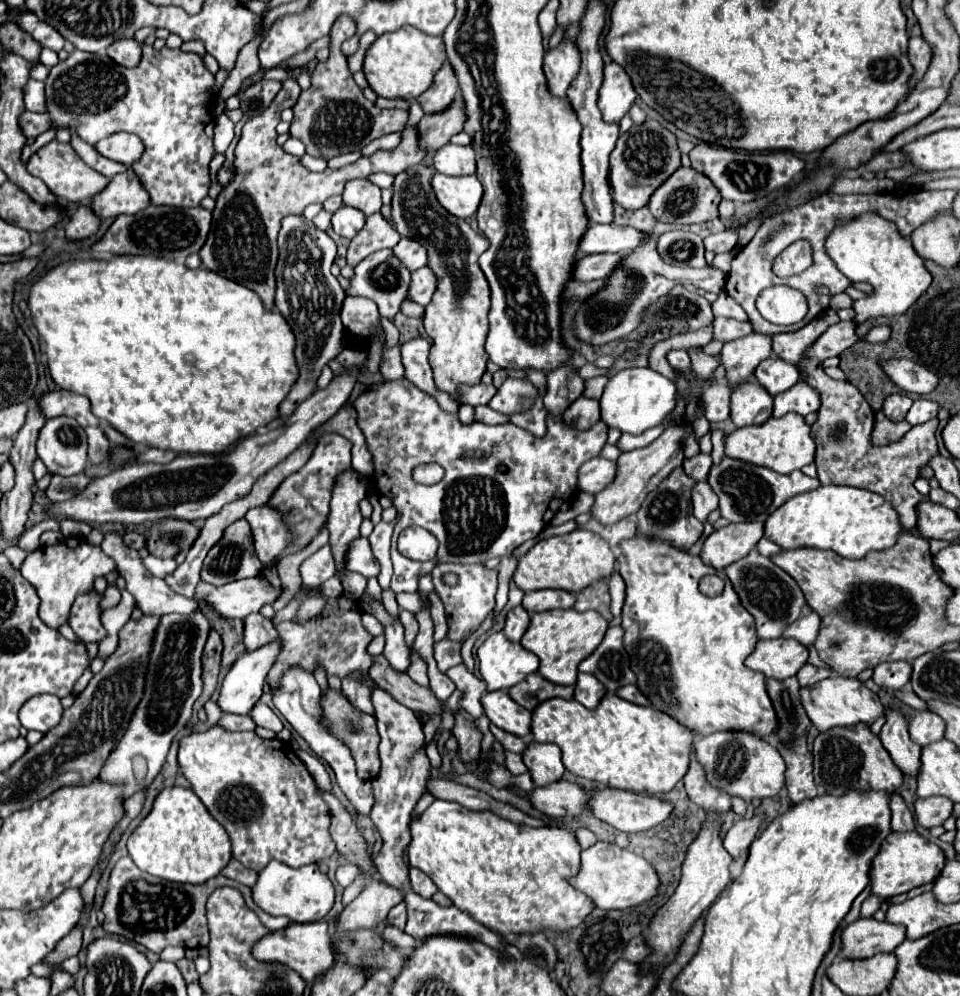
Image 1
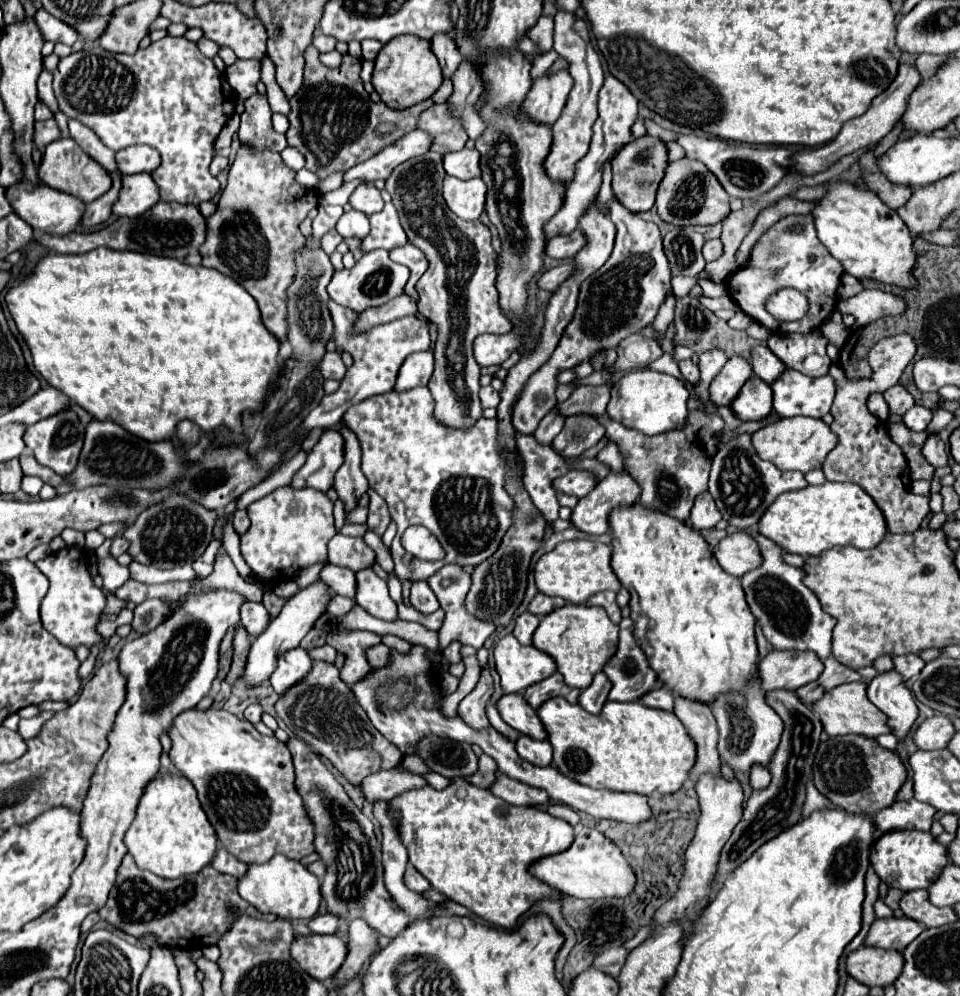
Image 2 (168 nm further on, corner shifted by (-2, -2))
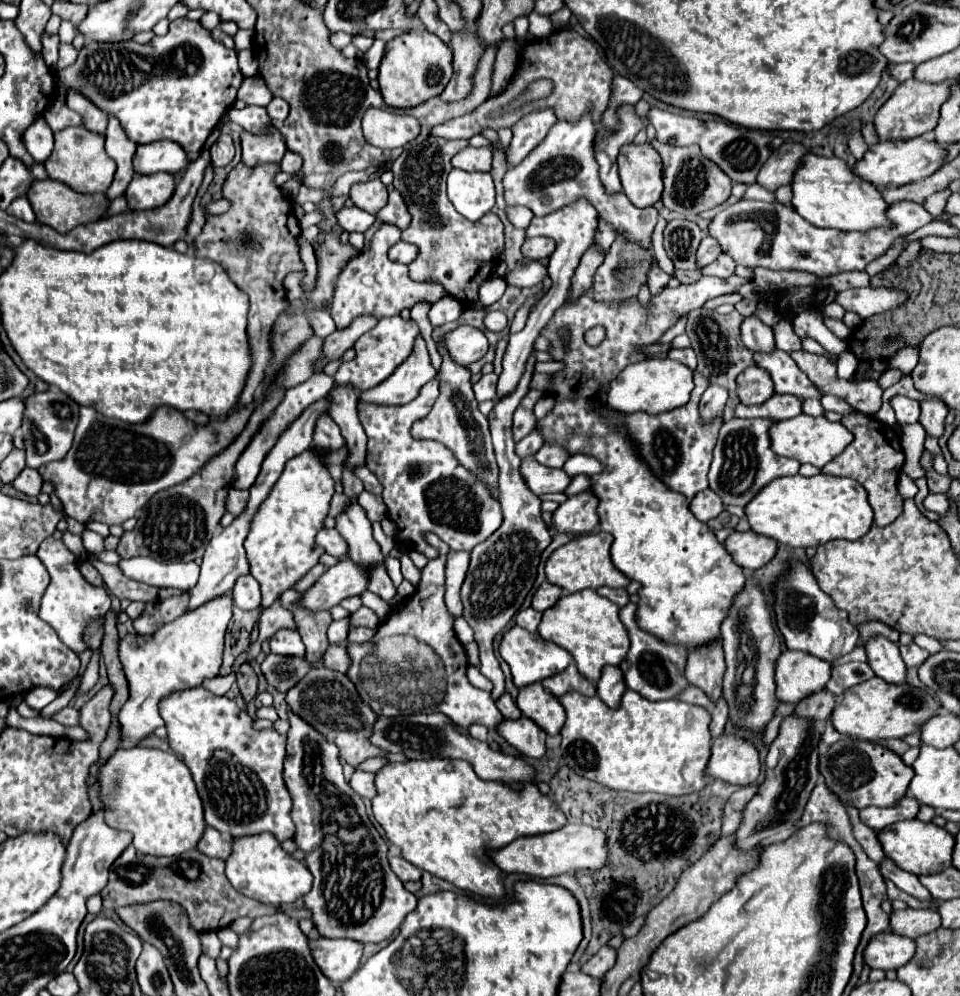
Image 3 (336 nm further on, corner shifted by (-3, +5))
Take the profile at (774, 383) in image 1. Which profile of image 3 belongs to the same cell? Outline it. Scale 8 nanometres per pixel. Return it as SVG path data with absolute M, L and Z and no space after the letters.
M745 317L743 325L741 325L741 337L743 343L755 353L759 349L775 349L775 341L773 341L773 329L769 325L765 325L761 319L757 317Z

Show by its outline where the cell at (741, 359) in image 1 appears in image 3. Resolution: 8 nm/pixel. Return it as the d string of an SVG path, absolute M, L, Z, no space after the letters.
M709 385L699 403L699 415L701 415L703 423L711 423L711 421L719 419L723 415L727 399L729 399L727 389L723 389L719 385Z

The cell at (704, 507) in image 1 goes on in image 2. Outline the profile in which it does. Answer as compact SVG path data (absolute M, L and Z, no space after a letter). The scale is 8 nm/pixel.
M702 492L696 496L694 506L692 506L692 514L690 514L690 524L696 530L704 530L704 528L714 528L718 522L722 520L712 496L708 492Z

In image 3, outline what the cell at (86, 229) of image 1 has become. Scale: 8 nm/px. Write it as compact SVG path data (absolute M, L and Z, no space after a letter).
M109 115L109 125L107 125L107 133L105 133L107 141L105 141L105 151L111 159L115 159L117 163L117 173L115 173L115 179L111 183L111 187L107 189L107 197L109 199L115 199L119 195L125 193L129 181L133 179L135 171L133 171L133 165L131 165L131 159L135 155L135 149L137 149L137 143L133 143L125 129L121 127L119 119L115 115Z

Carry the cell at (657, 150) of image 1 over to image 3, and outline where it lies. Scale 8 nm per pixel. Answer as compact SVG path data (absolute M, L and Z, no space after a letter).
M623 145L619 151L619 177L625 195L635 207L651 207L661 199L661 157L649 145Z

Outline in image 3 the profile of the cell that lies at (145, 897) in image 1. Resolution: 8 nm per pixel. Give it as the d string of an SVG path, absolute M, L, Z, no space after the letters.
M129 845L111 865L109 883L101 891L101 897L105 909L117 909L131 903L147 903L157 899L175 901L185 907L191 923L199 933L225 929L237 917L259 917L275 913L273 907L251 901L249 897L243 897L239 891L235 891L225 877L223 861L211 859L197 849L175 857L151 857L139 853L133 845Z

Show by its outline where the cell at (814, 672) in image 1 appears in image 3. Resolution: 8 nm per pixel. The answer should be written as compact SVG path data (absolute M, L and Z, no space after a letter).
M819 691L811 697L805 697L799 705L797 705L797 711L795 711L795 717L801 717L801 719L811 719L813 723L817 721L823 721L827 719L831 713L833 713L833 707L835 707L835 697L829 693L829 691Z

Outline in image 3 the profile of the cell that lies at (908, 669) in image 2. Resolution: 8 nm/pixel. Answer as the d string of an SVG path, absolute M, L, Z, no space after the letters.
M911 643L907 647L901 647L901 657L907 667L919 667L929 657L929 653L925 649L917 647L915 643Z

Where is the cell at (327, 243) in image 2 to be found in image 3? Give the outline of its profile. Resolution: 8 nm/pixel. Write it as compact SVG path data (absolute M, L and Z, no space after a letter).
M381 225L374 234L369 249L347 263L347 269L343 269L343 277L339 277L339 285L335 285L335 301L331 303L329 311L337 329L347 329L351 321L361 315L373 315L375 319L383 319L399 315L403 309L413 309L421 301L433 305L447 295L443 285L439 285L437 281L417 283L409 277L407 265L389 261L387 249L400 239L401 231L395 225Z

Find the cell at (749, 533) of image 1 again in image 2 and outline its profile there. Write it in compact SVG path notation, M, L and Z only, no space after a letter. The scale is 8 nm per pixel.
M742 530L722 538L714 548L714 558L732 576L742 576L762 562L758 542Z

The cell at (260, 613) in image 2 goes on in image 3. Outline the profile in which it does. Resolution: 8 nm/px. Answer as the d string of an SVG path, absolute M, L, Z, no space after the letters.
M251 573L241 575L235 581L235 587L231 591L233 603L241 609L257 609L261 605L261 591L259 591L259 583L255 581L255 577Z

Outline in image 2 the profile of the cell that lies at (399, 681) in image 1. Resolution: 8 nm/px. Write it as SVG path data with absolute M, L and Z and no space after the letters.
M384 644L370 648L370 652L366 652L366 656L368 656L368 664L372 670L380 670L380 668L390 666L390 648Z

